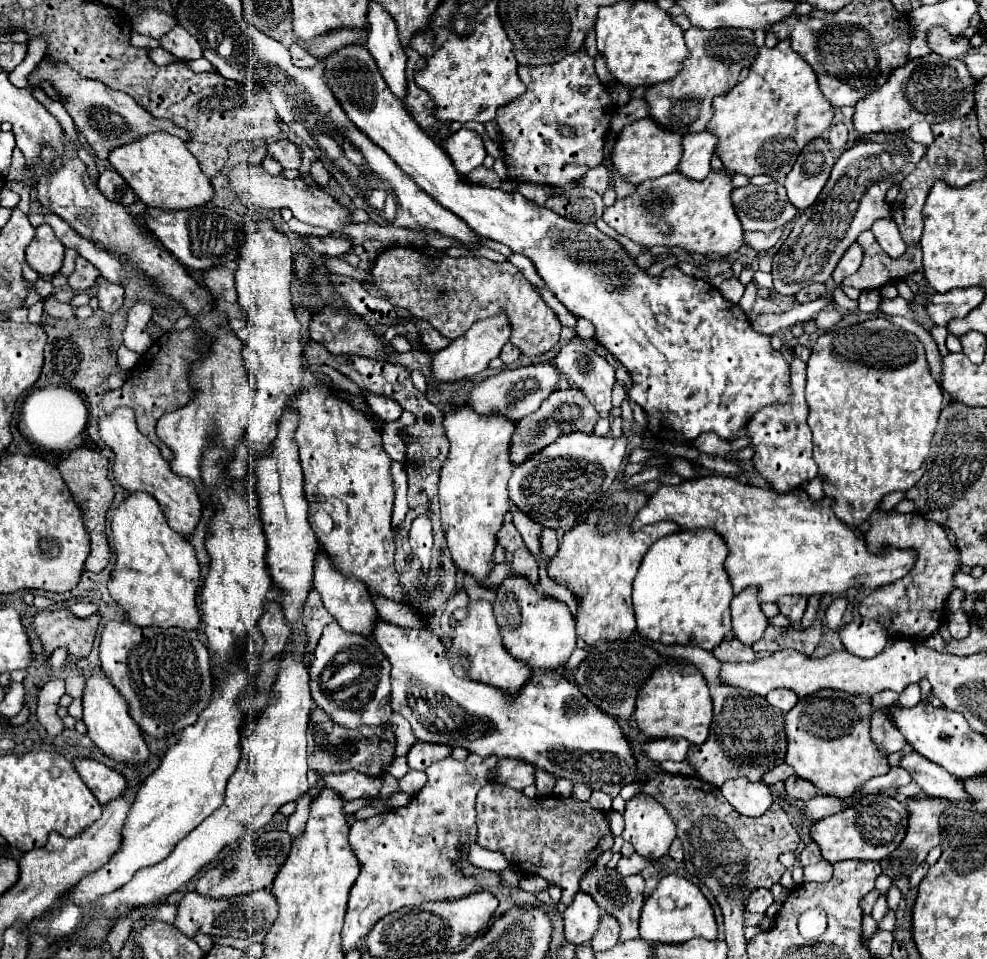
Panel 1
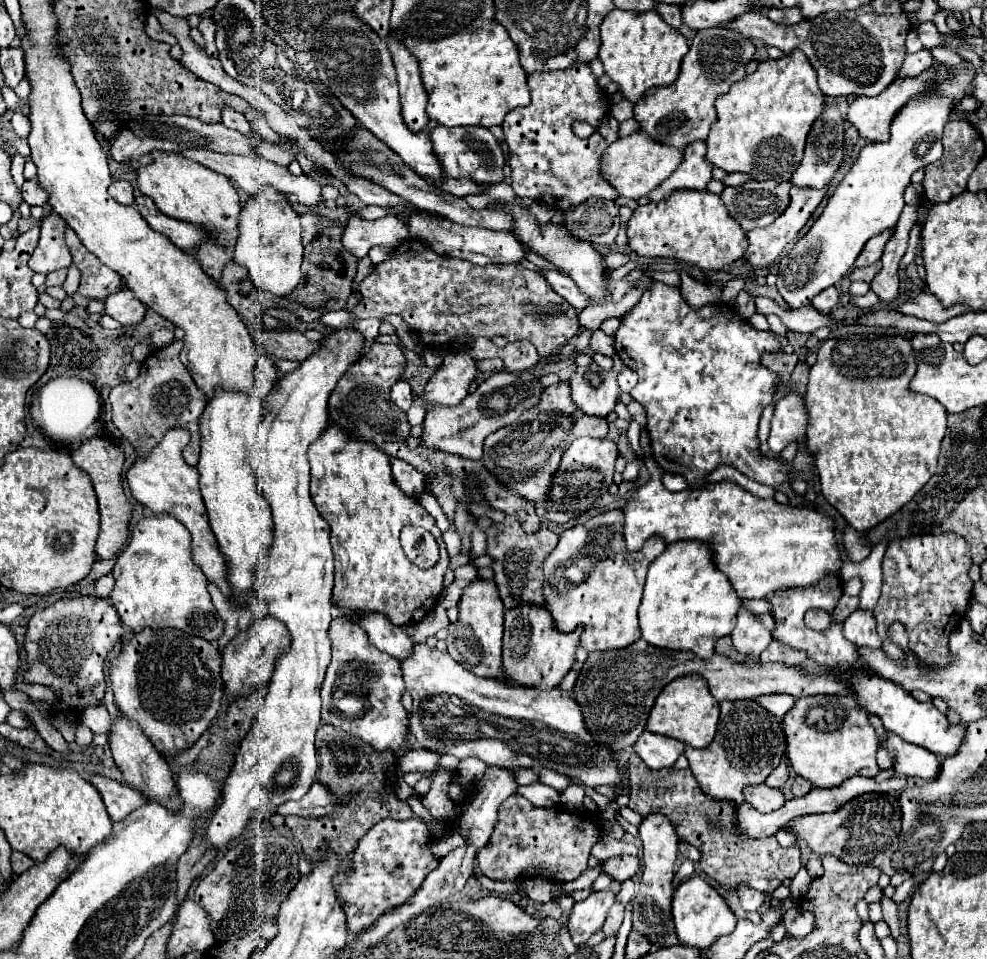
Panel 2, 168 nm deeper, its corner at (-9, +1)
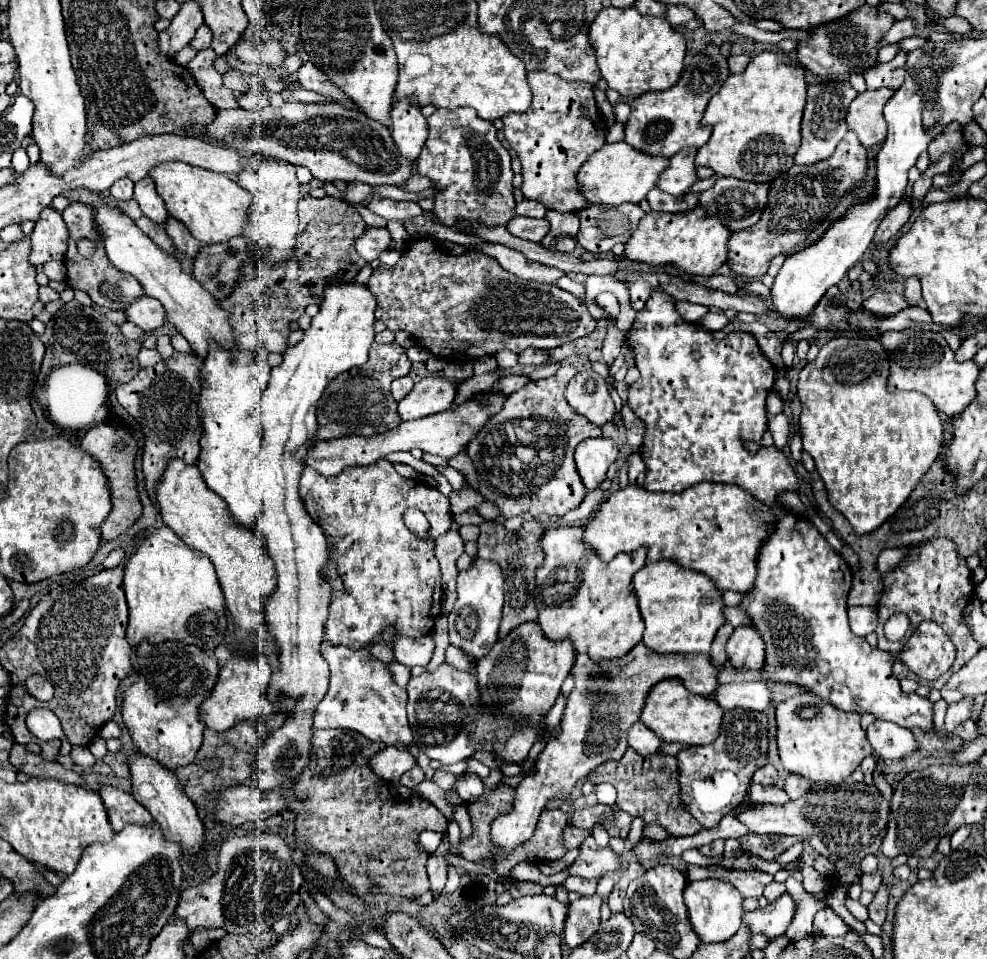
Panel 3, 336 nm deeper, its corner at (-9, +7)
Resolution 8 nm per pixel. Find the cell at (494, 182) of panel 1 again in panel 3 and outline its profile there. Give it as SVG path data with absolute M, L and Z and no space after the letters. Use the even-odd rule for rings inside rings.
M412 173L412 177L404 183L404 185L400 185L400 189L404 189L404 191L410 191L410 193L420 193L420 191L424 191L424 189L430 189L432 187L432 181L428 181L426 177L422 177L420 173Z

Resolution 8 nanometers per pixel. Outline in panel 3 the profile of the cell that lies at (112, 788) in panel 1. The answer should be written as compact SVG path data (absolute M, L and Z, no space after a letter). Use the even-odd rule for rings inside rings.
M110 785L102 787L98 793L106 805L108 819L110 819L114 833L118 833L120 829L124 829L124 825L130 825L130 823L136 823L136 825L154 823L152 815L132 795Z

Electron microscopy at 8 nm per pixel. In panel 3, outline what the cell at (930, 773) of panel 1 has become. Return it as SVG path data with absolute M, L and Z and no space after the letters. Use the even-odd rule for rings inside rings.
M876 719L868 729L866 729L868 741L878 757L884 759L898 759L906 757L916 751L916 739L910 729L898 727L896 723L880 721Z

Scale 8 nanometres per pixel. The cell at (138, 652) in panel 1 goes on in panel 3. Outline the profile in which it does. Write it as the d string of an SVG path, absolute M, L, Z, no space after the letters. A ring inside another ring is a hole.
M166 641L162 645L144 643L136 655L140 669L136 673L136 681L124 691L124 725L142 755L172 771L176 767L190 765L204 735L204 723L198 721L198 707L200 701L210 697L220 667L216 659L206 655L202 649L180 641Z

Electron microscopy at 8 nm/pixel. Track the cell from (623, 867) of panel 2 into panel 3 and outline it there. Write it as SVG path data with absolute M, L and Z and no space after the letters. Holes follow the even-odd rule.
M590 835L582 845L576 861L568 865L566 873L570 877L582 877L582 879L600 879L606 873L614 873L620 867L620 859L616 853L612 853L610 847L602 849L596 845L594 837Z

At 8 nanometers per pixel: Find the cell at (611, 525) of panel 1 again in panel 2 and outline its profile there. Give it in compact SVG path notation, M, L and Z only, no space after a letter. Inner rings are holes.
M622 509L604 511L586 523L578 523L566 529L560 535L556 549L544 561L544 605L550 609L556 627L560 631L574 631L576 625L584 625L584 633L580 635L580 645L586 651L608 651L608 649L622 649L632 645L640 639L640 625L638 625L638 605L642 599L642 587L646 579L648 565L666 549L662 539L648 539L638 553L624 551L624 513ZM578 567L584 573L582 581L572 583L566 577L566 569Z

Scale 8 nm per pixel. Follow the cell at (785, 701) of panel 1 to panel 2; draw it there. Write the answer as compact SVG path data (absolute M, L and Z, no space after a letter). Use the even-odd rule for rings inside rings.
M762 695L756 699L764 709L768 709L776 717L784 717L792 707L794 707L794 697L792 695Z

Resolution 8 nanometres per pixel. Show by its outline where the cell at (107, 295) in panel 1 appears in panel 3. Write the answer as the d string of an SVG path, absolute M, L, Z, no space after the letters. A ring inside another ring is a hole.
M142 297L136 303L132 303L126 309L126 315L128 315L128 321L136 323L144 331L160 329L164 325L164 321L166 321L164 307L160 305L160 301L152 299L152 297Z

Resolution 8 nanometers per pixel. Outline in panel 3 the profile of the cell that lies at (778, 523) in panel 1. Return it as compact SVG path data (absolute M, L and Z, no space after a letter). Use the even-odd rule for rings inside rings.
M700 483L684 489L682 493L648 493L642 487L628 485L626 489L614 491L598 509L594 519L584 527L584 543L594 549L602 561L612 561L618 553L632 553L640 545L648 549L646 563L668 559L678 563L684 569L704 573L710 577L720 591L740 591L746 593L756 579L756 557L764 543L764 537L770 533L770 525L776 517L770 509L752 499L752 495L736 485L722 483Z

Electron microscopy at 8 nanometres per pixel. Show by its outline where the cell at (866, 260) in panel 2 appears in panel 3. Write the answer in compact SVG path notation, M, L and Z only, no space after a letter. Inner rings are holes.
M902 199L894 209L890 209L890 211L886 213L886 217L882 219L880 227L876 229L874 243L884 243L884 241L892 239L892 237L900 231L900 227L910 219L912 211L914 211L914 209L912 209L910 199Z

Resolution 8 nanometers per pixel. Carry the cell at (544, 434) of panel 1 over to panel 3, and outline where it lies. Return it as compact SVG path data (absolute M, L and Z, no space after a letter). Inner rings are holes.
M564 365L554 377L530 381L522 389L514 391L506 397L502 411L496 413L492 419L484 423L480 433L468 443L468 457L474 463L474 469L478 473L478 493L486 499L498 505L504 519L520 517L524 513L530 513L534 517L546 513L546 515L564 515L572 509L576 509L584 497L586 489L580 481L580 475L576 473L574 465L574 451L576 445L580 445L588 437L602 437L602 429L598 425L592 425L578 413L574 413L564 399L564 389L572 377L576 377L576 367ZM506 419L534 419L538 423L550 423L544 425L546 433L546 447L538 447L538 455L532 459L532 463L524 465L522 473L512 473L510 469L510 455L504 445L504 423Z

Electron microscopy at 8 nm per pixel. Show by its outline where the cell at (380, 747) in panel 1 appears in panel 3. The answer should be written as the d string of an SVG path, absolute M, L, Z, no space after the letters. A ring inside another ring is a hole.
M320 729L312 735L312 757L296 779L292 791L296 793L296 805L290 805L288 811L296 815L296 841L302 851L320 851L324 855L334 857L338 865L340 877L356 889L358 895L368 895L372 889L378 889L386 895L400 895L406 899L420 897L430 889L426 875L426 853L418 853L418 833L424 829L446 833L448 819L426 799L412 797L406 803L398 803L388 793L388 783L376 777L368 761L374 753L384 749L384 745L376 745L360 733L342 731L342 729Z

